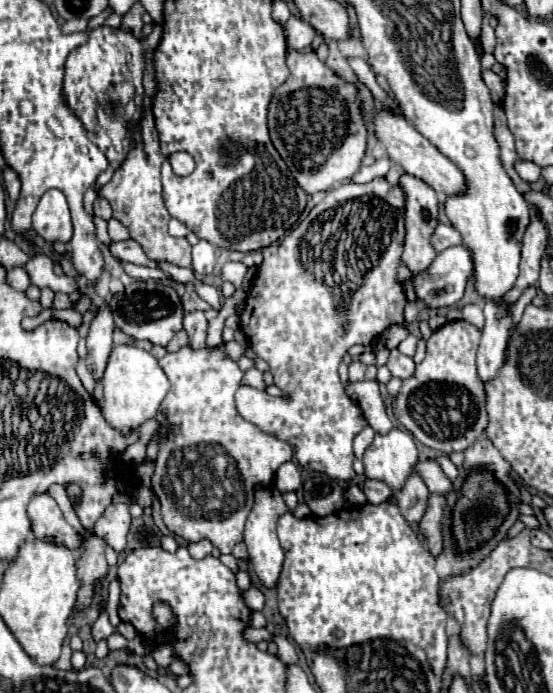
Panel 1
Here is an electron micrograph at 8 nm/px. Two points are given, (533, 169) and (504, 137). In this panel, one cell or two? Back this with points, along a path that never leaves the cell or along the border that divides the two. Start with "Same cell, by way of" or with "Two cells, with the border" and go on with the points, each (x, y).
Two cells, with the border (517, 158), (516, 162), (514, 163), (514, 169), (516, 170), (516, 173), (518, 173), (518, 175), (525, 182), (528, 182), (533, 186)

